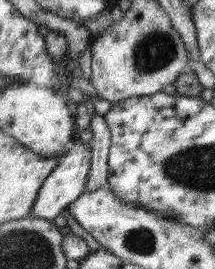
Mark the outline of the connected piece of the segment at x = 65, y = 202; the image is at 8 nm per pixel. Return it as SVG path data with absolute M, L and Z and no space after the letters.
M78 142L71 146L69 152L60 158L55 170L44 180L43 186L37 195L33 215L47 220L53 220L55 216L63 213L63 210L76 202L79 196L84 194L83 187L88 182L88 175L92 168L92 146L87 143Z

